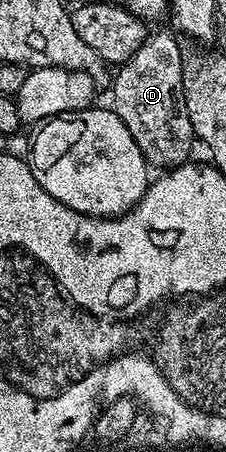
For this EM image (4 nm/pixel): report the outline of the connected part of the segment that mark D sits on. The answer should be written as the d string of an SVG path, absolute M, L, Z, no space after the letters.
M169 31L146 34L136 53L116 68L111 110L127 125L150 168L172 169L190 162L195 136L185 104L186 70L181 47Z

